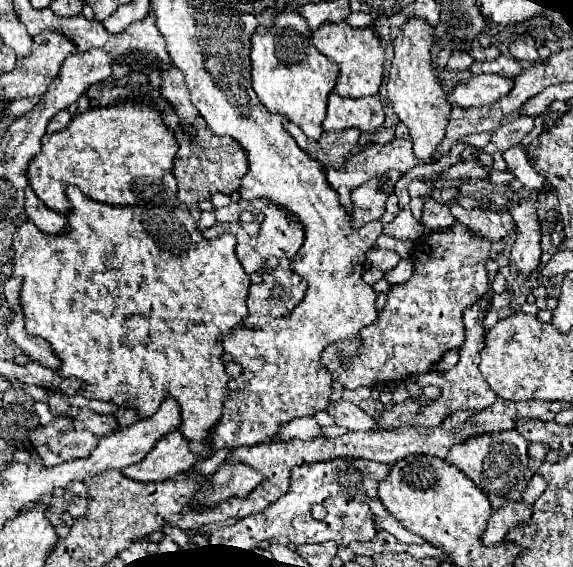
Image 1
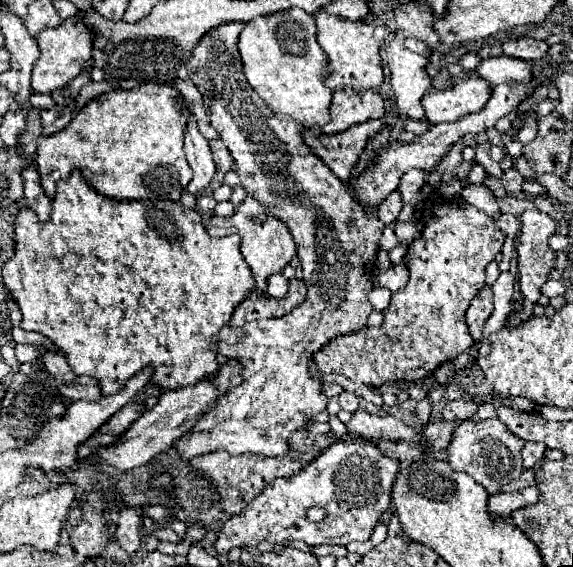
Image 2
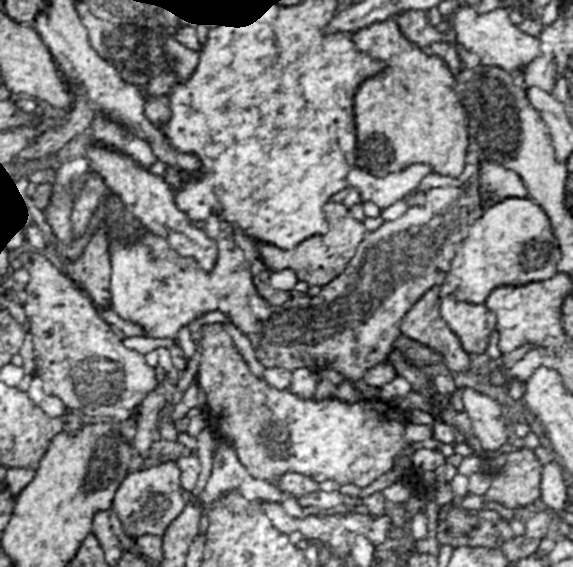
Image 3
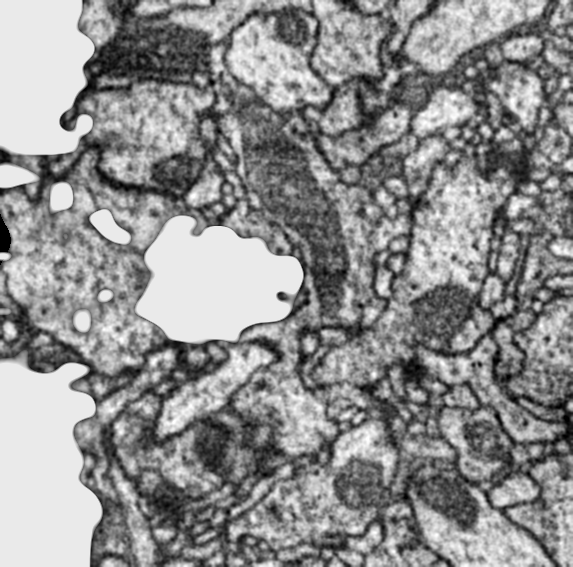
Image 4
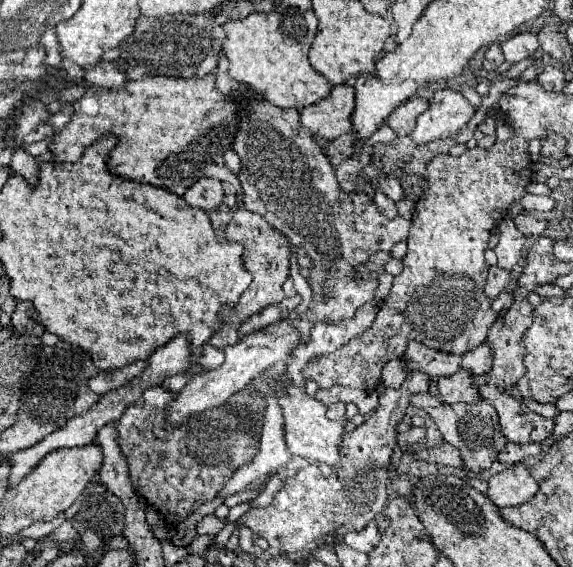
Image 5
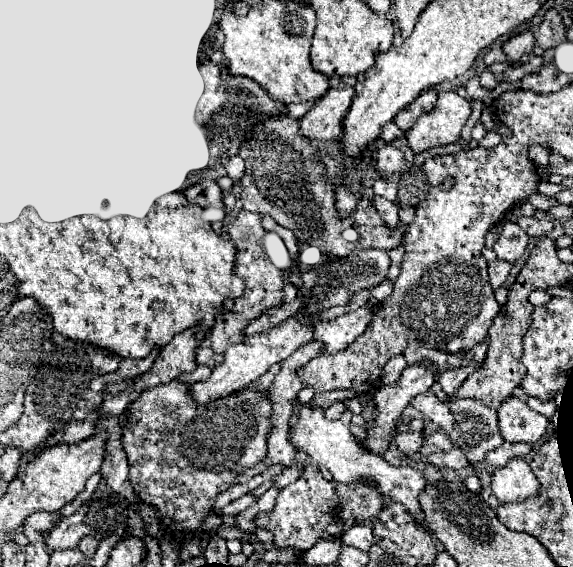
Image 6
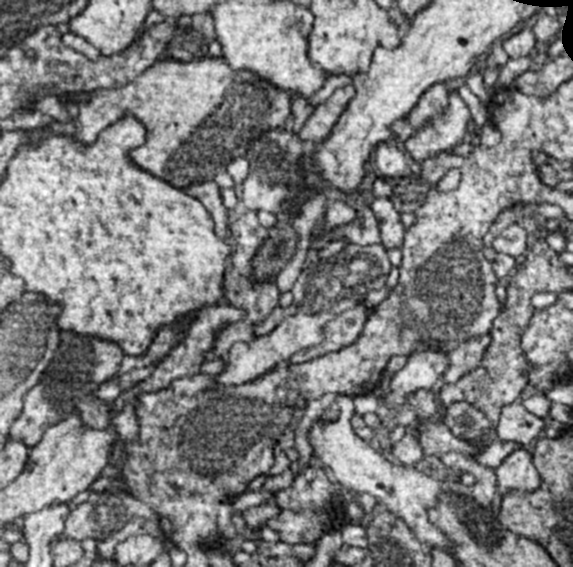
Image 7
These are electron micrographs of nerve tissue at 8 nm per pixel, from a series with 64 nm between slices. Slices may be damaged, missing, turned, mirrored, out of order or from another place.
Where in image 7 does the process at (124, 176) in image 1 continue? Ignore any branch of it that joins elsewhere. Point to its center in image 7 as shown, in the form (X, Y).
(192, 112)

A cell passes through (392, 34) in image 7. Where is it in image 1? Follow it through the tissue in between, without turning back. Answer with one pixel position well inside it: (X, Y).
(359, 52)

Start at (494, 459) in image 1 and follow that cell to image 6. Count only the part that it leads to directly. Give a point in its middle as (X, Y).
(472, 426)

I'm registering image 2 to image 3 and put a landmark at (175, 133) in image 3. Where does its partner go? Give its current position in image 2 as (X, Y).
(122, 373)

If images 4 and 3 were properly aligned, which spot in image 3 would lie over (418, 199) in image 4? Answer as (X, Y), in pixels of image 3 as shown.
(388, 402)

